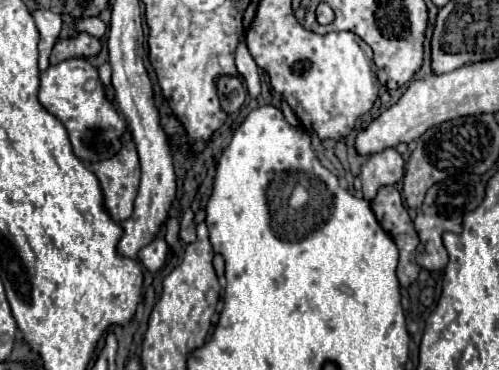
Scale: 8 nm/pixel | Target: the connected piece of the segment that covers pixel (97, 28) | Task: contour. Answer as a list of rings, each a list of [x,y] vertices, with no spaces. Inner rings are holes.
[[[89,17],[89,19],[79,19],[75,23],[75,29],[77,32],[89,33],[93,37],[103,37],[107,25],[101,19],[97,19],[97,17]]]

